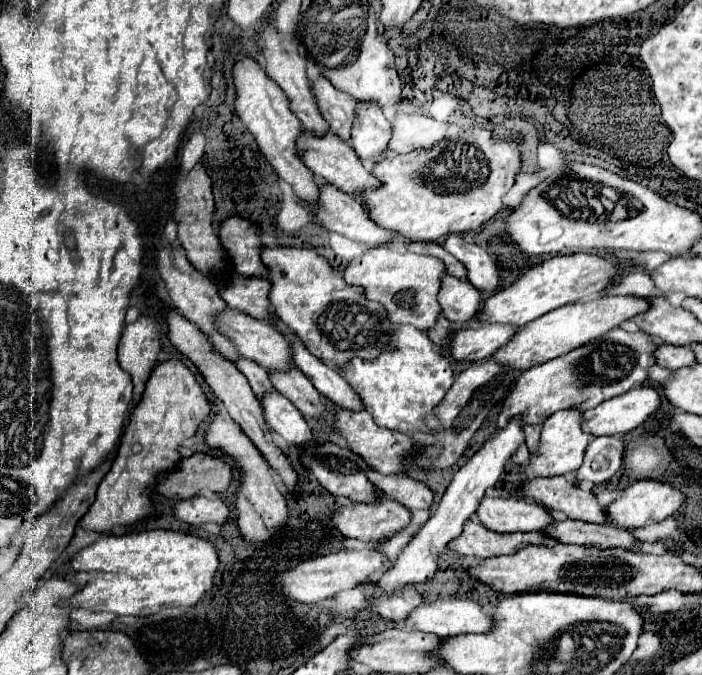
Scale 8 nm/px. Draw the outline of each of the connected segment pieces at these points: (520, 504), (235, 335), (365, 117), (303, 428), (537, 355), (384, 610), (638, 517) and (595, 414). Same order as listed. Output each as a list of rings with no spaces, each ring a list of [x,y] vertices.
[[[484,496],[478,510],[478,518],[486,528],[496,532],[544,532],[556,520],[552,512],[536,502],[524,502],[522,498],[488,498]]]
[[[228,308],[226,312],[218,314],[218,330],[222,334],[226,334],[230,340],[234,340],[234,344],[238,346],[238,352],[244,358],[254,360],[256,364],[260,364],[268,372],[288,372],[288,370],[294,368],[292,342],[288,340],[288,336],[284,336],[272,324],[256,320],[256,318],[250,318],[248,314],[238,314],[238,310],[230,310]]]
[[[360,104],[358,122],[352,128],[352,144],[360,158],[378,164],[386,156],[386,142],[390,142],[390,122],[378,106]]]
[[[272,392],[262,398],[262,408],[268,426],[278,432],[288,446],[308,446],[314,442],[312,428],[304,420],[304,416],[292,406],[290,400],[286,400],[282,394]]]
[[[604,294],[600,298],[588,300],[588,302],[574,302],[566,304],[562,308],[556,308],[548,312],[546,316],[540,316],[538,320],[526,324],[508,346],[502,346],[492,358],[496,358],[500,364],[508,364],[516,370],[528,370],[532,366],[544,364],[552,358],[558,358],[562,354],[568,354],[570,350],[576,350],[578,346],[584,346],[586,342],[592,342],[594,338],[602,338],[602,334],[618,328],[622,322],[634,318],[636,314],[642,314],[650,308],[648,298],[640,296],[612,296]]]
[[[408,588],[408,590],[400,590],[398,594],[394,594],[390,598],[378,598],[374,604],[374,612],[378,612],[386,620],[400,624],[402,618],[406,618],[406,614],[410,614],[410,610],[414,610],[416,606],[420,606],[424,602],[426,602],[426,598],[420,592],[416,592],[414,588]]]
[[[638,480],[632,486],[628,486],[626,492],[606,508],[606,512],[612,518],[612,522],[618,524],[620,528],[634,530],[676,516],[676,512],[680,512],[684,504],[686,504],[686,496],[680,492],[680,488],[658,480]]]
[[[638,386],[618,398],[584,412],[582,428],[594,436],[626,434],[646,422],[660,408],[660,394],[652,386]]]

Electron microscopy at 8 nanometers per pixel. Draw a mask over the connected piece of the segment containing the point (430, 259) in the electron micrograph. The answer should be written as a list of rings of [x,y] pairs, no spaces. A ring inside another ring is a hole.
[[[374,248],[368,250],[364,256],[354,258],[348,268],[342,272],[344,280],[352,286],[360,286],[366,292],[366,298],[380,302],[388,318],[396,326],[414,326],[422,332],[428,332],[436,326],[438,316],[442,314],[442,308],[438,306],[438,290],[442,284],[442,278],[446,276],[446,266],[438,262],[434,256],[420,256],[404,250],[394,248]]]

